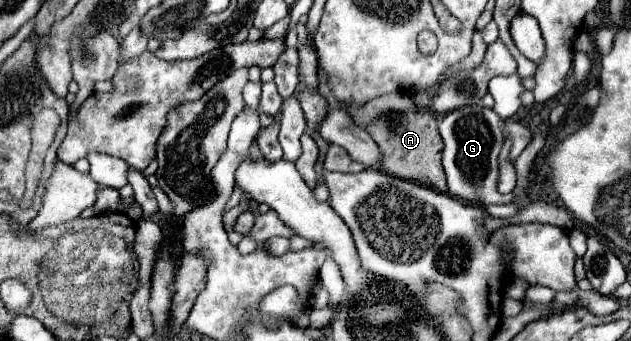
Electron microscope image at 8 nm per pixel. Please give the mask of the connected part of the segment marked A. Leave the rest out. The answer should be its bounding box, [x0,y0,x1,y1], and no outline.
[365,110,447,192]

